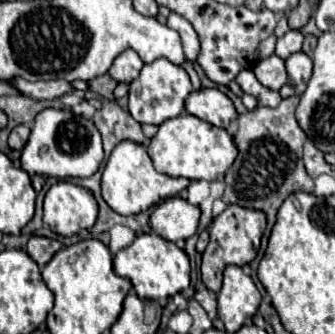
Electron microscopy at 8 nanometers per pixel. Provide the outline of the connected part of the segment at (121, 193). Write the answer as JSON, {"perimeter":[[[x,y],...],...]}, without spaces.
{"perimeter":[[[121,142],[115,146],[115,150],[111,152],[107,166],[103,170],[103,178],[101,178],[101,190],[103,190],[103,200],[117,212],[123,216],[131,216],[131,214],[139,214],[147,208],[151,208],[153,204],[171,198],[175,194],[179,194],[181,190],[185,190],[189,186],[191,180],[187,178],[171,178],[165,176],[161,172],[157,172],[153,168],[153,162],[147,154],[147,150],[141,144],[135,142]]]}

